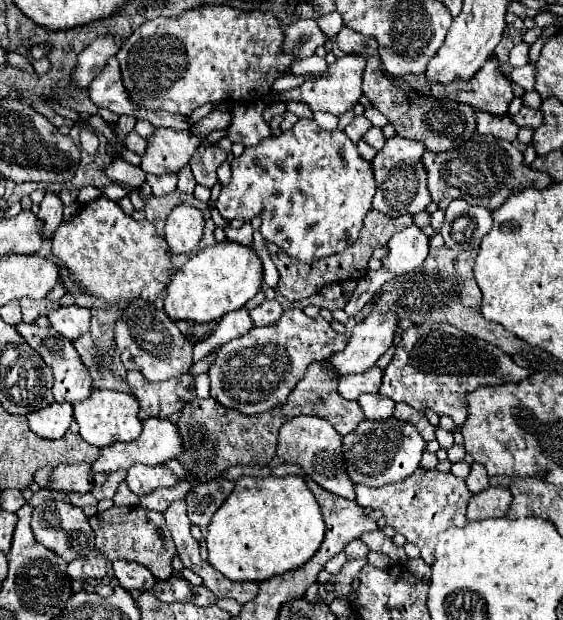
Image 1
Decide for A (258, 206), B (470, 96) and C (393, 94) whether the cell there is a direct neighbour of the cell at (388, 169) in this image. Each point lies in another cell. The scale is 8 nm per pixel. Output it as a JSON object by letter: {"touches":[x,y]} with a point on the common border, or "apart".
{"A":{"touches":[375,185]},"B":"apart","C":{"touches":[414,141]}}

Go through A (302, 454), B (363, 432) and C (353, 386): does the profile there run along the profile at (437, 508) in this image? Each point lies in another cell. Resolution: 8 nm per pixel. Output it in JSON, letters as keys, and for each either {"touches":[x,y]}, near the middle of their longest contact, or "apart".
{"A":{"touches":[354,492]},"B":{"touches":[387,483]},"C":"apart"}

